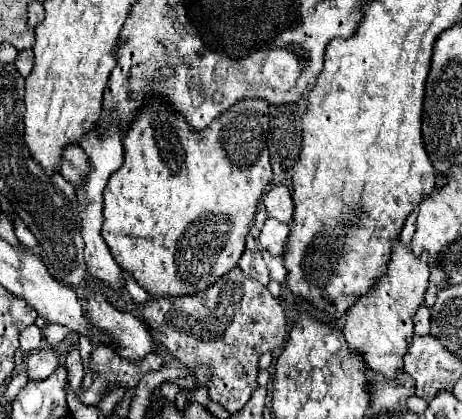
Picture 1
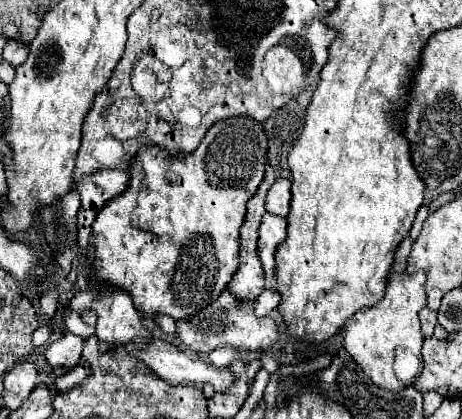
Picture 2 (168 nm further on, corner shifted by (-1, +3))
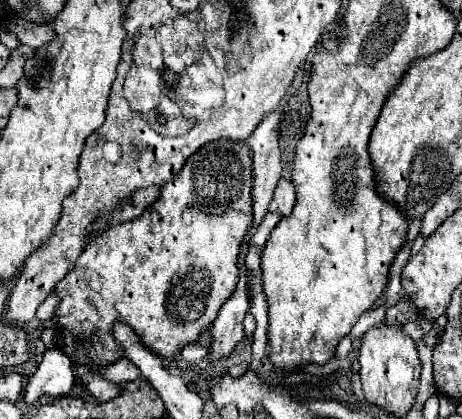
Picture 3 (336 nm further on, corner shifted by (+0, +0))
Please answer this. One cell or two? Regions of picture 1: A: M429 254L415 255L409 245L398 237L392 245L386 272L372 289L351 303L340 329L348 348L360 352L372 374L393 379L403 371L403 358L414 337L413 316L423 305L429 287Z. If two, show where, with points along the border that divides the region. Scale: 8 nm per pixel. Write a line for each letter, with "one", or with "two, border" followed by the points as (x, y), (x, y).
A: one

